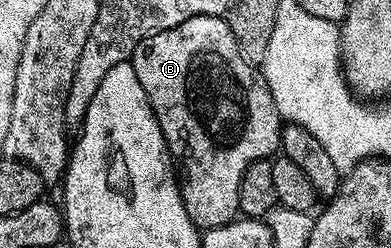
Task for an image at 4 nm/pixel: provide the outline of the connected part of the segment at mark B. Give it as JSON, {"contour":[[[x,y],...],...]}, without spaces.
{"contour":[[[195,16],[194,18],[186,18],[186,22],[182,22],[170,30],[150,34],[146,38],[142,38],[142,42],[138,42],[138,46],[132,51],[130,63],[134,66],[134,74],[138,74],[138,82],[142,82],[142,90],[146,90],[146,98],[154,110],[154,118],[168,144],[168,155],[172,157],[175,167],[178,169],[180,197],[186,206],[186,214],[190,214],[192,221],[201,230],[217,228],[237,219],[240,210],[238,185],[242,183],[242,174],[246,174],[246,166],[250,166],[250,162],[267,160],[277,155],[280,148],[282,117],[280,111],[274,106],[274,98],[270,94],[268,83],[264,81],[257,65],[246,62],[246,58],[242,58],[242,54],[238,50],[238,42],[230,30],[227,19],[224,16]]]}

